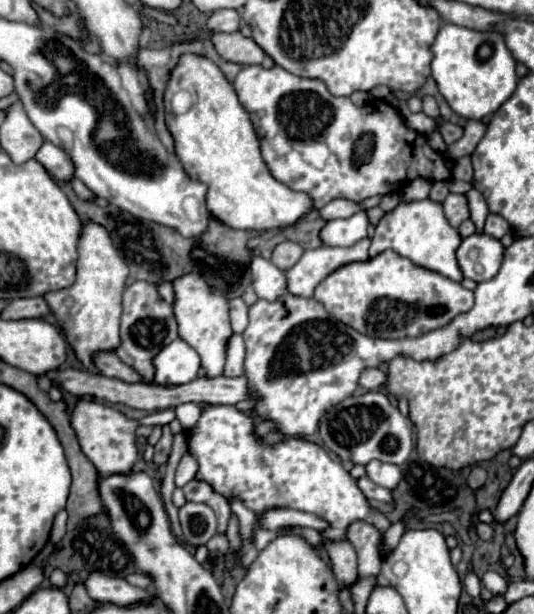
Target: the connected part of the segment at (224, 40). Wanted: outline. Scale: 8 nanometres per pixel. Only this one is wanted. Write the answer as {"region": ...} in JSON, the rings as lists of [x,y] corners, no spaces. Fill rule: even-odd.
{"region":[[[213,33],[211,37],[217,53],[231,63],[239,65],[259,65],[265,57],[263,49],[253,41],[237,33]]]}

